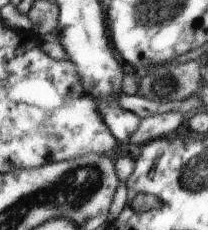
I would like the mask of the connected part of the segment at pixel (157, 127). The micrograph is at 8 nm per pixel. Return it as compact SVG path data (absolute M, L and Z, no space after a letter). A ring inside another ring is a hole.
M163 112L155 116L147 117L137 132L133 134L133 138L129 138L131 146L143 146L149 140L170 136L171 132L175 133L177 127L187 120L181 112Z

